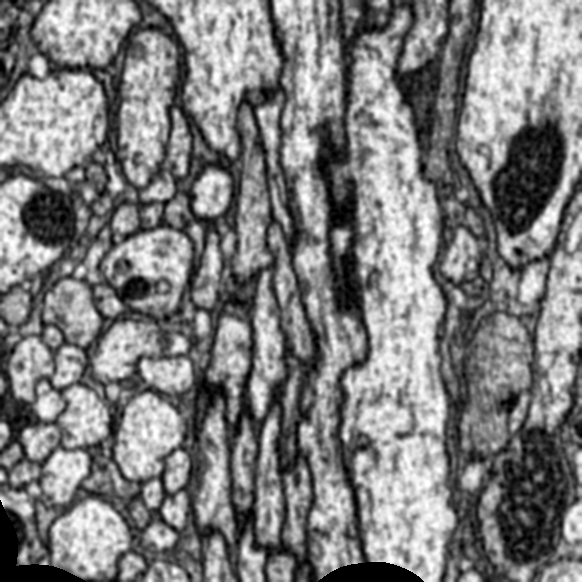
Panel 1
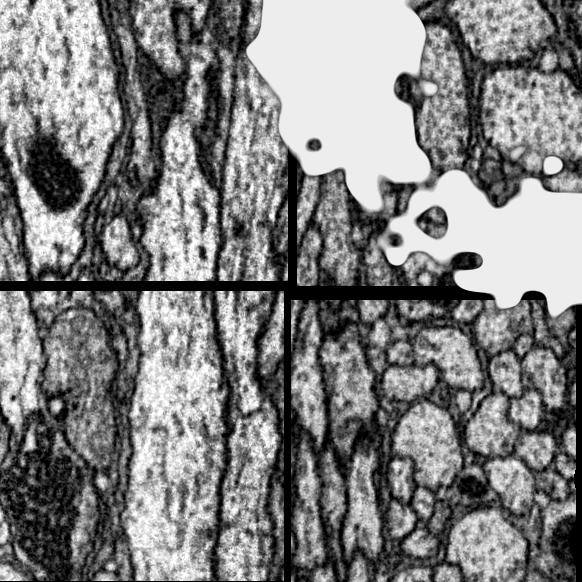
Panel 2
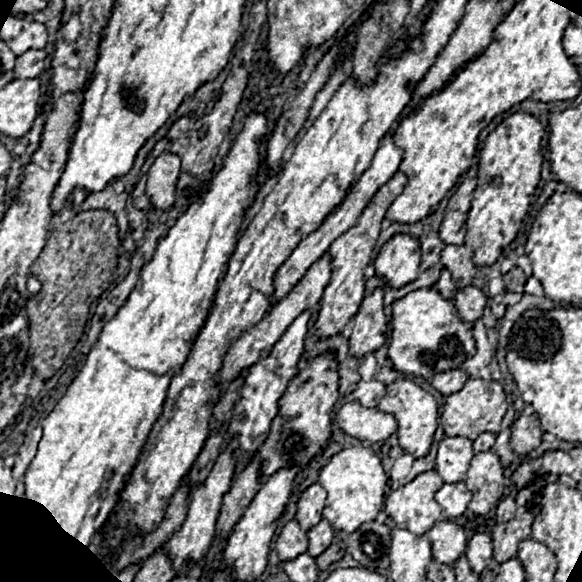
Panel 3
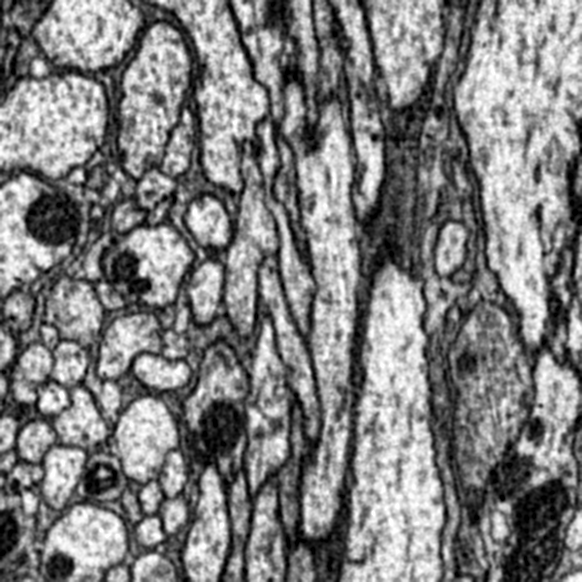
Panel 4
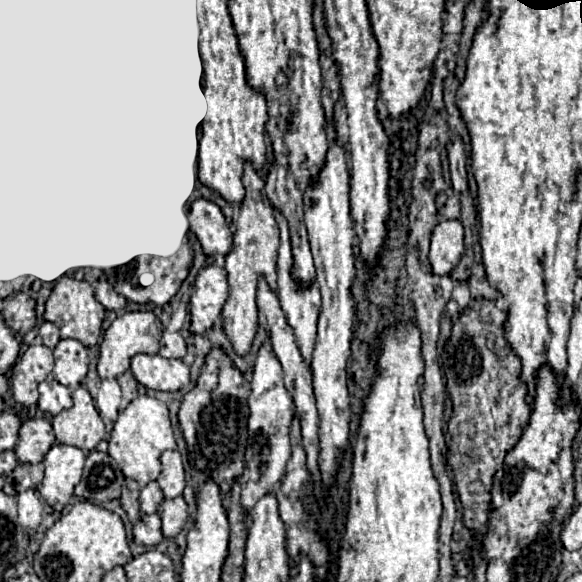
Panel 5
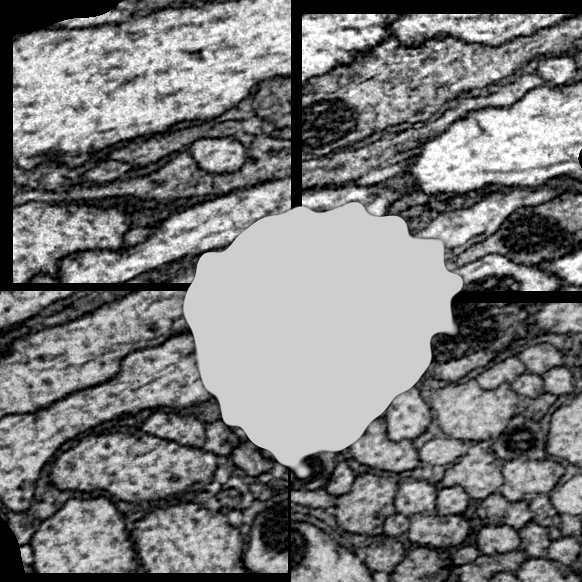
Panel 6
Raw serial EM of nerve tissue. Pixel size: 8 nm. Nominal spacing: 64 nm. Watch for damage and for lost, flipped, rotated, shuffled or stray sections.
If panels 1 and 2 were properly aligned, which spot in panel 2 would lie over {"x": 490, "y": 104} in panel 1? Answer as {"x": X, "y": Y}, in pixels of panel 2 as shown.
{"x": 87, "y": 94}

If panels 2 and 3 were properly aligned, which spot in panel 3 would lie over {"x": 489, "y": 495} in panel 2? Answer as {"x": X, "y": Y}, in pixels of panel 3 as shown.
{"x": 381, "y": 560}

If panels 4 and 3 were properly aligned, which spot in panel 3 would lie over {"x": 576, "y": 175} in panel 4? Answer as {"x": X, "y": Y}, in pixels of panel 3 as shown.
{"x": 91, "y": 56}

